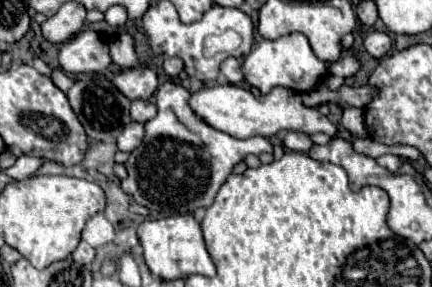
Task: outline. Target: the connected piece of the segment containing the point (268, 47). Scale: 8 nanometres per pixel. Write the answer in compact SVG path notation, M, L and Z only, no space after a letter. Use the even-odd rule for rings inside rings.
M290 33L290 35L284 35L274 41L262 39L260 43L254 45L252 53L248 57L244 57L242 71L244 71L246 83L250 83L252 87L258 87L264 95L270 93L270 89L278 87L278 85L288 87L296 93L306 93L306 91L314 89L328 73L326 63L320 61L312 53L312 47L302 33Z

